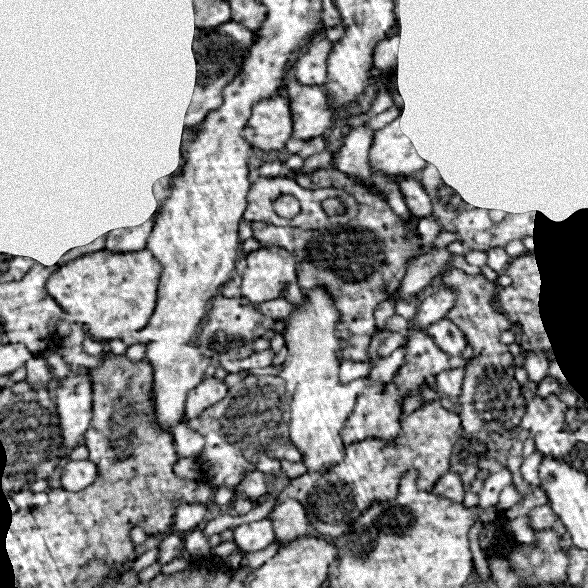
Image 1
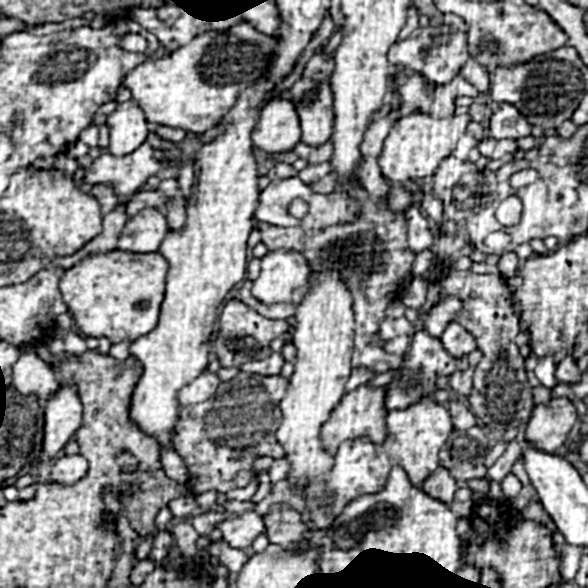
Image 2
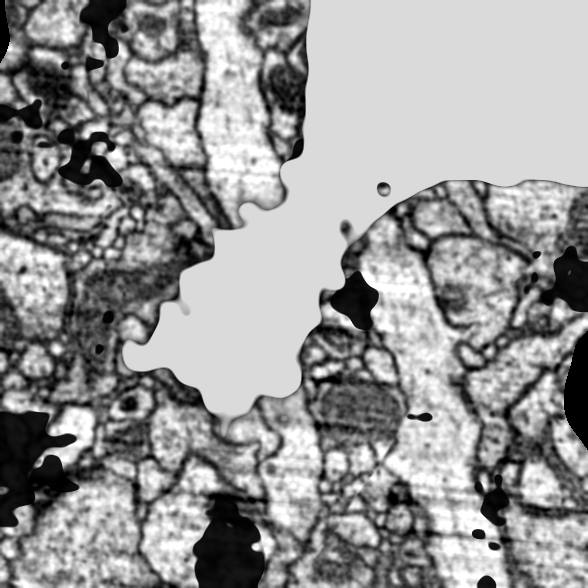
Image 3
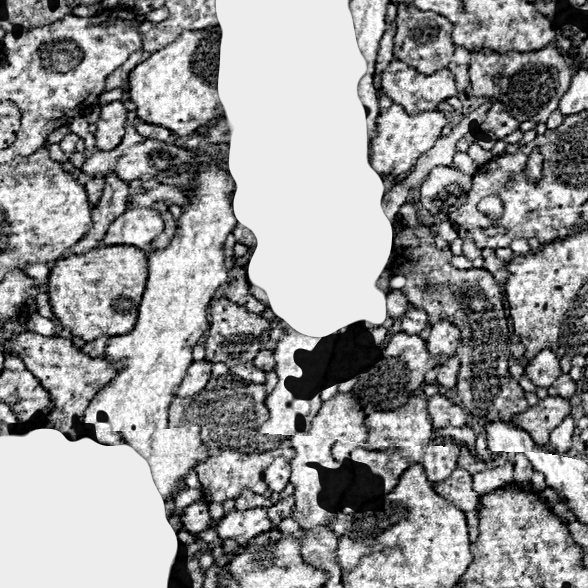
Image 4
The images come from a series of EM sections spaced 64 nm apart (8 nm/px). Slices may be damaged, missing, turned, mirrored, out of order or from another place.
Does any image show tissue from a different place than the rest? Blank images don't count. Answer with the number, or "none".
none

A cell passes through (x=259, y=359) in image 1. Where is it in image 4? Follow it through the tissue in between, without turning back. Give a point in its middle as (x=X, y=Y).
(x=250, y=372)

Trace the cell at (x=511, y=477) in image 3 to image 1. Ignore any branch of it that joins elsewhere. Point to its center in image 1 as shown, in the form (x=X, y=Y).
(x=77, y=475)

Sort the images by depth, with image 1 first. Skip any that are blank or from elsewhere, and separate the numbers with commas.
1, 2, 4, 3

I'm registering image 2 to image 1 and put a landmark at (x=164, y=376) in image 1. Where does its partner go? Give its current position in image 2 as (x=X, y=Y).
(x=154, y=373)

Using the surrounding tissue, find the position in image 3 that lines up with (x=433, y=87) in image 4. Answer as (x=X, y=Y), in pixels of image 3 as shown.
(x=145, y=80)

